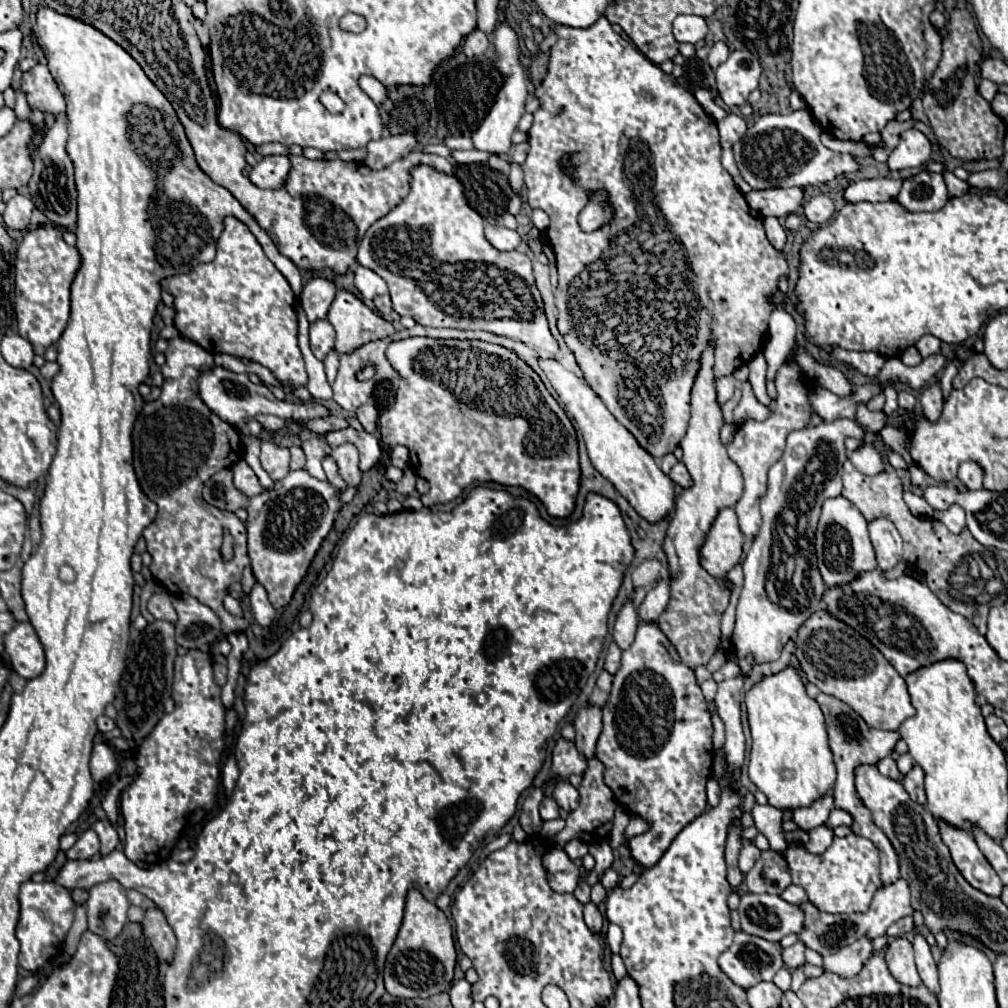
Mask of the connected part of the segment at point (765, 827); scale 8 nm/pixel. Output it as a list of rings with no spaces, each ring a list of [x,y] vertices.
[[[754,805],[754,809],[750,811],[754,817],[754,825],[758,827],[758,831],[770,841],[770,847],[778,853],[782,853],[788,843],[786,843],[786,833],[782,829],[782,809],[772,807],[772,805]]]

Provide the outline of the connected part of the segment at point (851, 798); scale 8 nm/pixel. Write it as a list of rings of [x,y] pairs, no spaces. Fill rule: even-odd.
[[[820,693],[816,697],[818,705],[822,707],[822,713],[826,717],[826,729],[828,729],[828,739],[830,739],[830,749],[834,755],[834,763],[838,769],[838,779],[836,779],[836,787],[834,787],[834,801],[836,807],[852,813],[854,823],[852,823],[852,831],[856,835],[862,835],[866,839],[870,839],[878,851],[880,851],[880,875],[882,875],[882,883],[894,883],[900,877],[900,865],[898,865],[898,855],[894,851],[894,847],[890,845],[890,839],[882,833],[882,829],[878,829],[872,821],[872,813],[860,803],[858,795],[856,795],[856,787],[854,787],[854,767],[860,763],[878,763],[882,757],[888,757],[896,745],[896,741],[900,739],[900,735],[896,731],[882,731],[882,729],[870,729],[864,719],[844,701]]]

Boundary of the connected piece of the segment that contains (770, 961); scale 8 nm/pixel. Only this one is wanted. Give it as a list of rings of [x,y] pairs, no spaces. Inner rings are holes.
[[[736,931],[734,943],[718,957],[718,965],[736,985],[748,989],[758,981],[772,981],[784,961],[776,943]]]

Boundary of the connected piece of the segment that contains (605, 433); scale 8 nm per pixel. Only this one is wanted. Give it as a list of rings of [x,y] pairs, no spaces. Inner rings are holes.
[[[538,357],[540,369],[544,369],[550,385],[562,399],[566,411],[574,417],[578,423],[590,461],[594,469],[608,479],[626,499],[628,503],[636,509],[638,515],[642,515],[648,521],[658,521],[666,515],[672,513],[674,509],[674,489],[670,477],[666,477],[654,457],[646,453],[638,441],[632,437],[632,433],[606,409],[602,399],[594,393],[594,389],[584,381],[584,377],[578,377],[576,373],[564,369],[556,359],[552,357]]]

